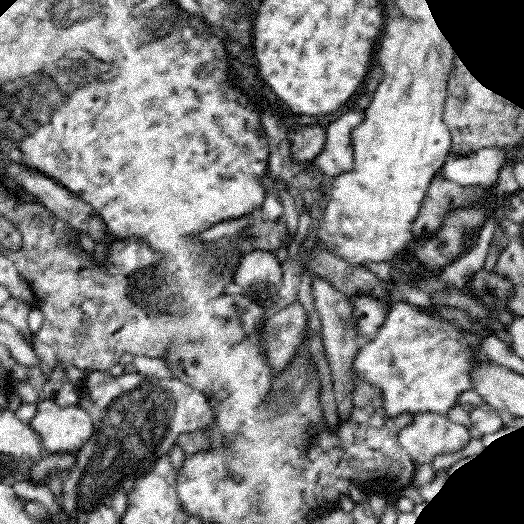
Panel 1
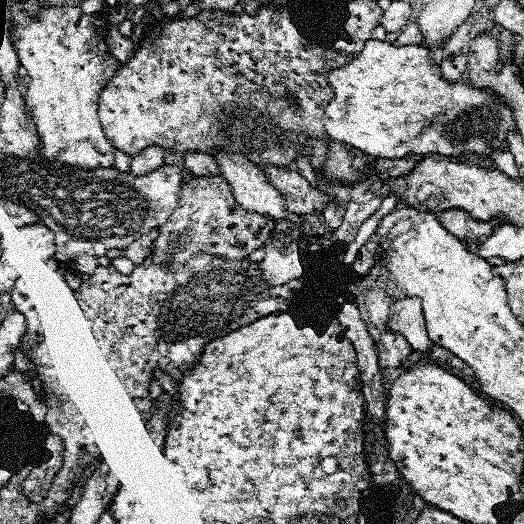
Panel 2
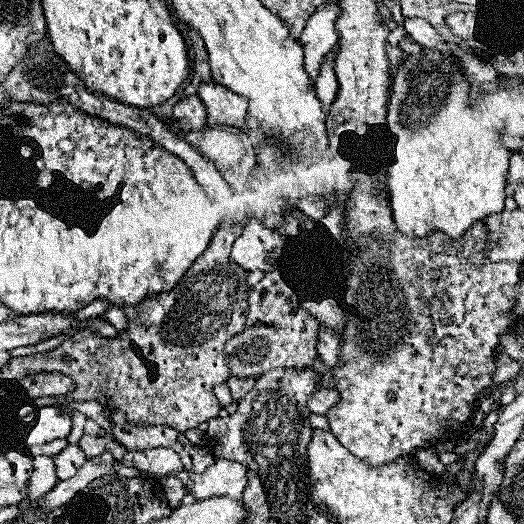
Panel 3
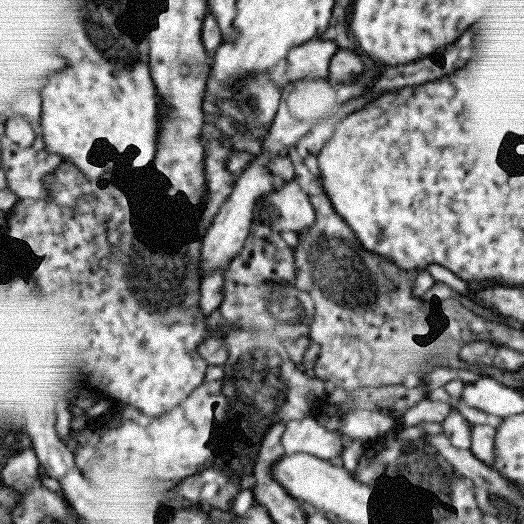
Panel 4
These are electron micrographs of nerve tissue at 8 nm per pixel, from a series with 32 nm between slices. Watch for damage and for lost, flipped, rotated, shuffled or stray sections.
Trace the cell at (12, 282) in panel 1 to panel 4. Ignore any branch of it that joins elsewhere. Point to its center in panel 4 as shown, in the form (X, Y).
(490, 396)

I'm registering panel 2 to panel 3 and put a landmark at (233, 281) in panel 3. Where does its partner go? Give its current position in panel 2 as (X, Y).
(241, 279)

